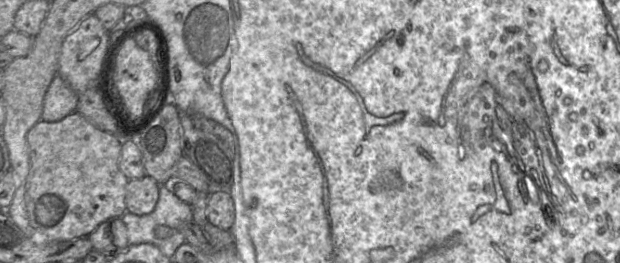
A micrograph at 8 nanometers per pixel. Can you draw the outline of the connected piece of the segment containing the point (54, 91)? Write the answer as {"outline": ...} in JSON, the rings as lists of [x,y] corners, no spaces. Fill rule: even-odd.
{"outline":[[[56,75],[49,85],[43,100],[41,120],[57,122],[76,111],[78,94],[60,75]]]}

